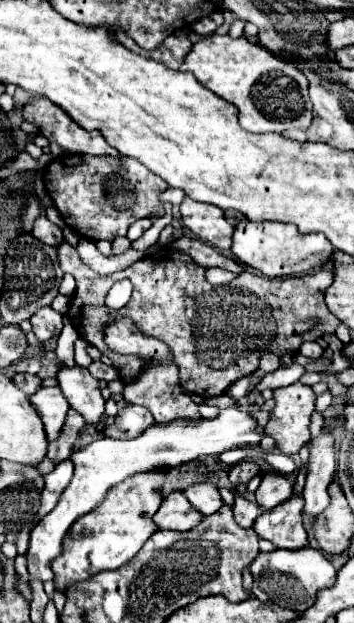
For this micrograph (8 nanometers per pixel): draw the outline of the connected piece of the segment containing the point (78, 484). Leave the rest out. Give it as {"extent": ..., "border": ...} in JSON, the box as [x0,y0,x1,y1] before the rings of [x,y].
{"extent":[26,408,264,582],"border":[[[228,408],[228,410],[222,410],[220,416],[214,420],[202,418],[198,422],[176,420],[176,422],[168,422],[168,424],[156,423],[154,426],[150,426],[144,434],[140,434],[138,438],[132,440],[100,438],[100,440],[94,440],[92,444],[88,444],[86,448],[72,452],[72,456],[70,456],[74,462],[72,482],[62,492],[56,508],[36,524],[36,528],[32,530],[32,536],[30,536],[30,548],[26,552],[30,578],[40,578],[42,582],[53,580],[54,573],[48,568],[48,562],[54,560],[56,554],[60,554],[60,542],[62,542],[64,534],[70,530],[70,526],[76,518],[88,514],[94,506],[98,506],[104,500],[106,492],[114,484],[130,478],[132,474],[148,472],[152,468],[180,466],[180,464],[188,464],[200,456],[222,454],[222,452],[234,450],[234,448],[256,446],[262,438],[264,438],[264,430],[258,428],[258,422],[250,412],[238,410],[238,408]]]}

